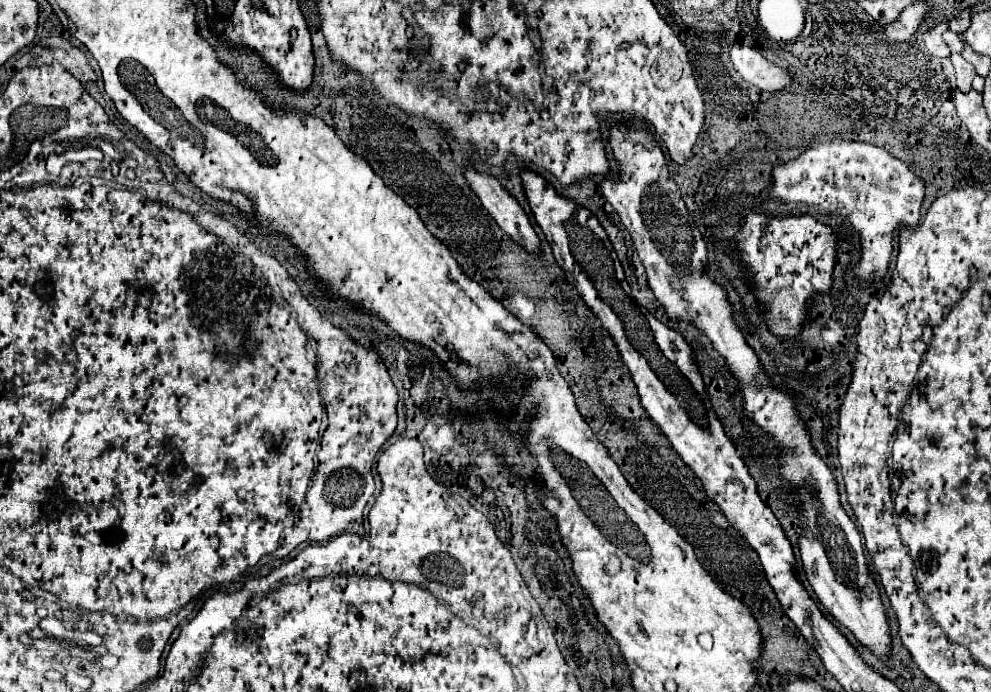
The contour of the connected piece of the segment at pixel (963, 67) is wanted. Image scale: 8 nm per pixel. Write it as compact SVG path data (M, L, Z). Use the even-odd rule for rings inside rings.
M951 53L951 61L953 61L953 67L955 67L955 73L957 73L957 87L959 91L967 93L971 89L971 81L975 77L975 69L969 61L965 61L959 53Z

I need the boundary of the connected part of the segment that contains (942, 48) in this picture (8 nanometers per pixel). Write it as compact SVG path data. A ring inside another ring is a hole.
M949 22L938 23L923 34L923 42L927 51L934 57L945 58L950 56L950 50L942 39L942 34L949 28Z

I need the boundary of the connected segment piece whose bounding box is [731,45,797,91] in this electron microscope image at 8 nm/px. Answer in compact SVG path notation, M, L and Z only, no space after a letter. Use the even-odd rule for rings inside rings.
M733 45L731 61L741 77L755 85L759 91L781 91L787 85L797 83L787 69L775 65L773 61L767 61L755 47Z

